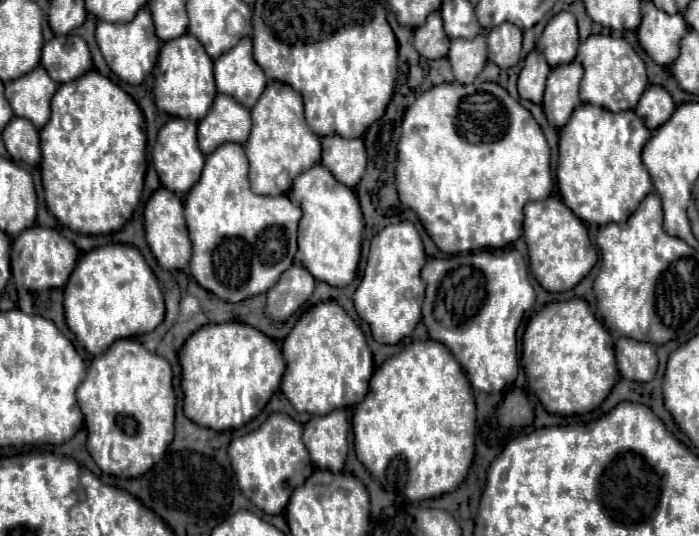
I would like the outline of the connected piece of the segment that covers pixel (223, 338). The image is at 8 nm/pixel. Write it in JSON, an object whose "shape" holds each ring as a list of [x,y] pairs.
{"shape":[[[228,321],[210,323],[194,331],[180,353],[184,415],[200,427],[228,431],[246,425],[280,387],[284,359],[276,343],[252,325]]]}

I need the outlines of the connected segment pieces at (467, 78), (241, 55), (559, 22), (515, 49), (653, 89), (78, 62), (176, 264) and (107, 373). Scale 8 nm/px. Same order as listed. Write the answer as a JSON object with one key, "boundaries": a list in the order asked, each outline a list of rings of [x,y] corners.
{"boundaries":[[[[476,35],[474,39],[452,39],[448,61],[456,81],[472,83],[486,65],[486,37]]],[[[240,39],[236,47],[218,57],[218,93],[234,97],[252,109],[266,87],[266,75],[252,57],[252,39]]],[[[560,11],[544,27],[544,33],[538,41],[540,51],[544,53],[550,67],[570,63],[578,49],[578,29],[576,17],[570,11]]],[[[502,23],[488,33],[488,59],[502,69],[514,67],[520,59],[522,29],[512,23]]],[[[650,85],[642,93],[642,99],[638,101],[638,107],[634,111],[646,123],[646,127],[650,131],[654,131],[670,119],[674,109],[676,109],[676,105],[674,105],[670,93],[660,85]]],[[[58,35],[44,43],[40,63],[56,83],[68,83],[92,67],[92,57],[80,35]]],[[[160,187],[154,191],[154,195],[148,199],[144,207],[144,227],[146,227],[146,241],[158,259],[158,265],[164,269],[186,269],[188,261],[192,257],[192,243],[188,239],[188,229],[184,221],[184,203],[178,195],[172,191],[166,191]]],[[[118,339],[108,347],[106,353],[94,357],[86,379],[76,391],[76,397],[86,421],[88,453],[100,467],[101,475],[111,475],[119,480],[138,478],[164,457],[170,441],[174,439],[176,395],[172,387],[170,363],[164,357],[150,353],[134,339]]]]}

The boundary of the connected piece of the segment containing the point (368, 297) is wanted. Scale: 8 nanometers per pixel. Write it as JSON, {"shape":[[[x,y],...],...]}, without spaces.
{"shape":[[[408,221],[396,223],[396,225],[386,225],[378,235],[374,235],[371,241],[370,252],[366,263],[366,271],[364,277],[354,293],[354,305],[356,311],[360,315],[360,319],[364,323],[368,323],[372,337],[378,343],[386,343],[386,345],[396,345],[402,337],[410,335],[416,327],[416,323],[420,321],[420,307],[422,307],[422,299],[424,299],[424,291],[426,291],[426,283],[420,277],[420,271],[426,263],[426,253],[422,247],[422,239],[416,231],[416,227]]]}

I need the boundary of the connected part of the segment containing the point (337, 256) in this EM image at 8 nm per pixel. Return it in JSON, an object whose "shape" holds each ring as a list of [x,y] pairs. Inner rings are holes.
{"shape":[[[318,163],[294,179],[292,201],[300,205],[304,213],[298,227],[296,261],[302,263],[314,279],[332,287],[346,287],[356,277],[364,231],[364,219],[356,193],[344,183],[338,183],[338,179],[334,179],[334,175]]]}

